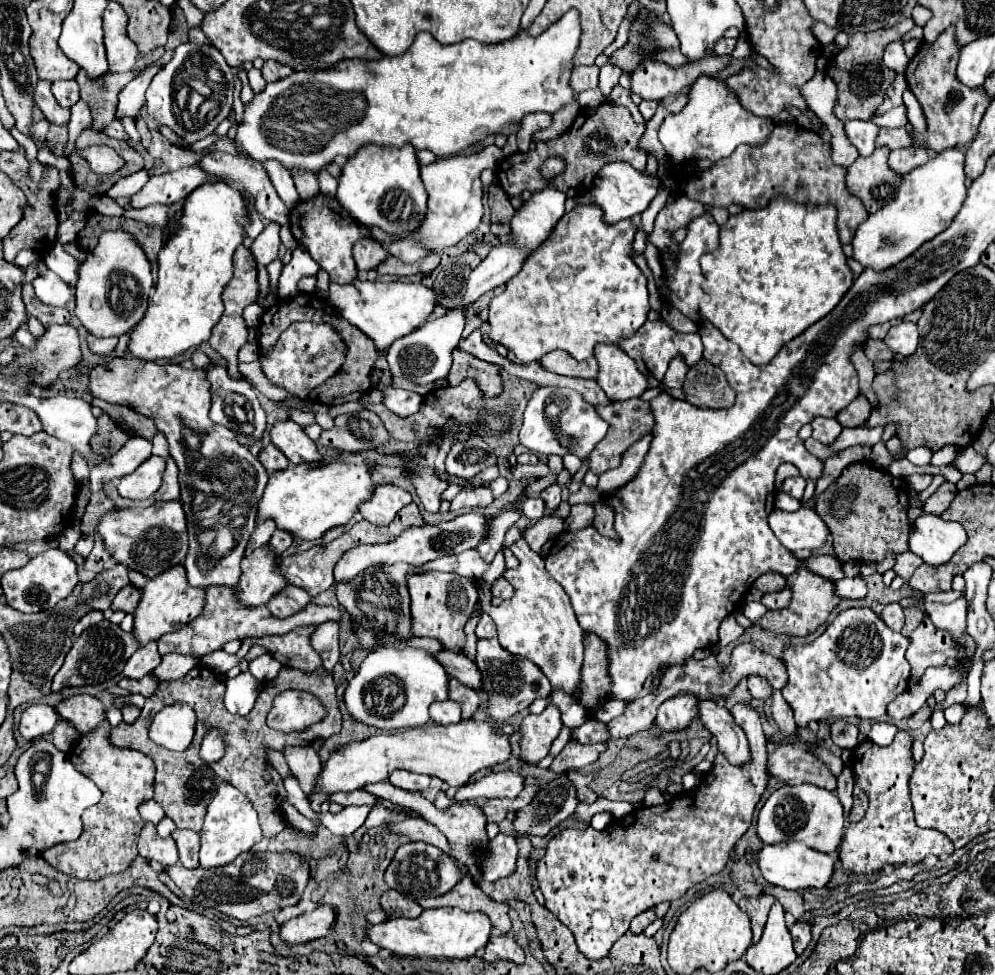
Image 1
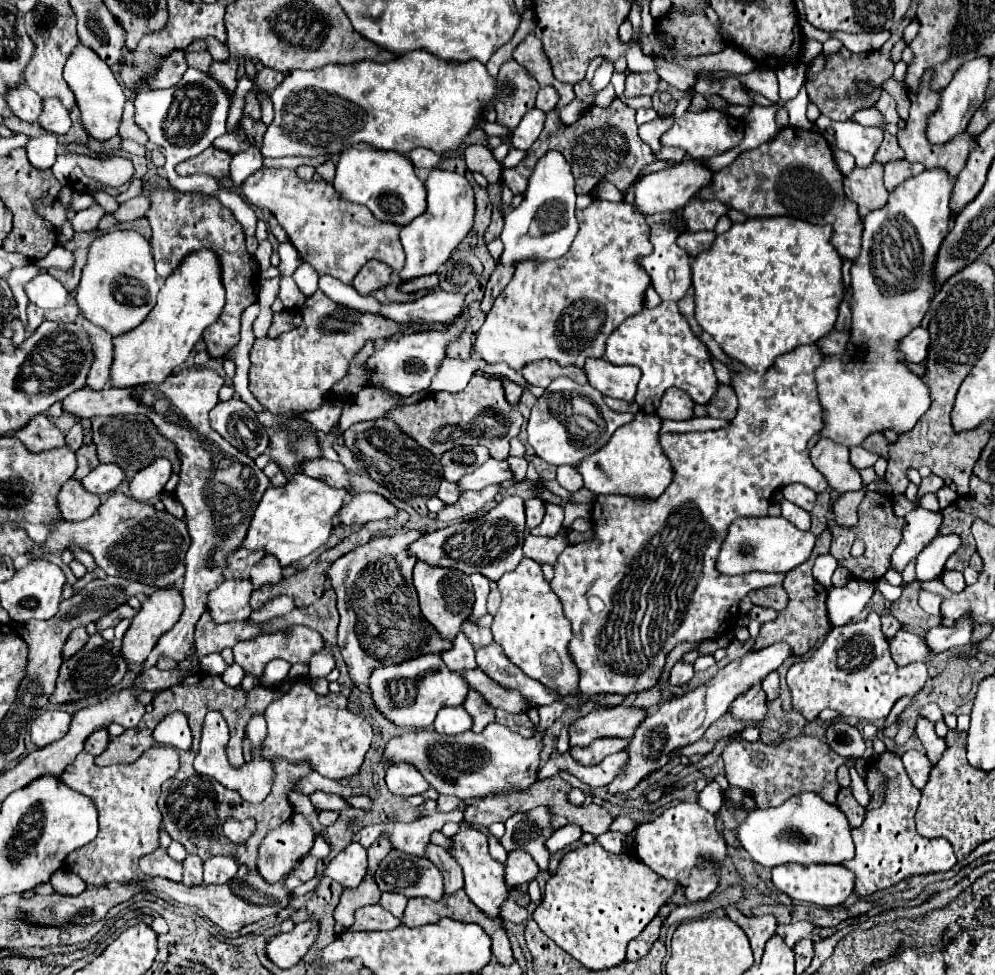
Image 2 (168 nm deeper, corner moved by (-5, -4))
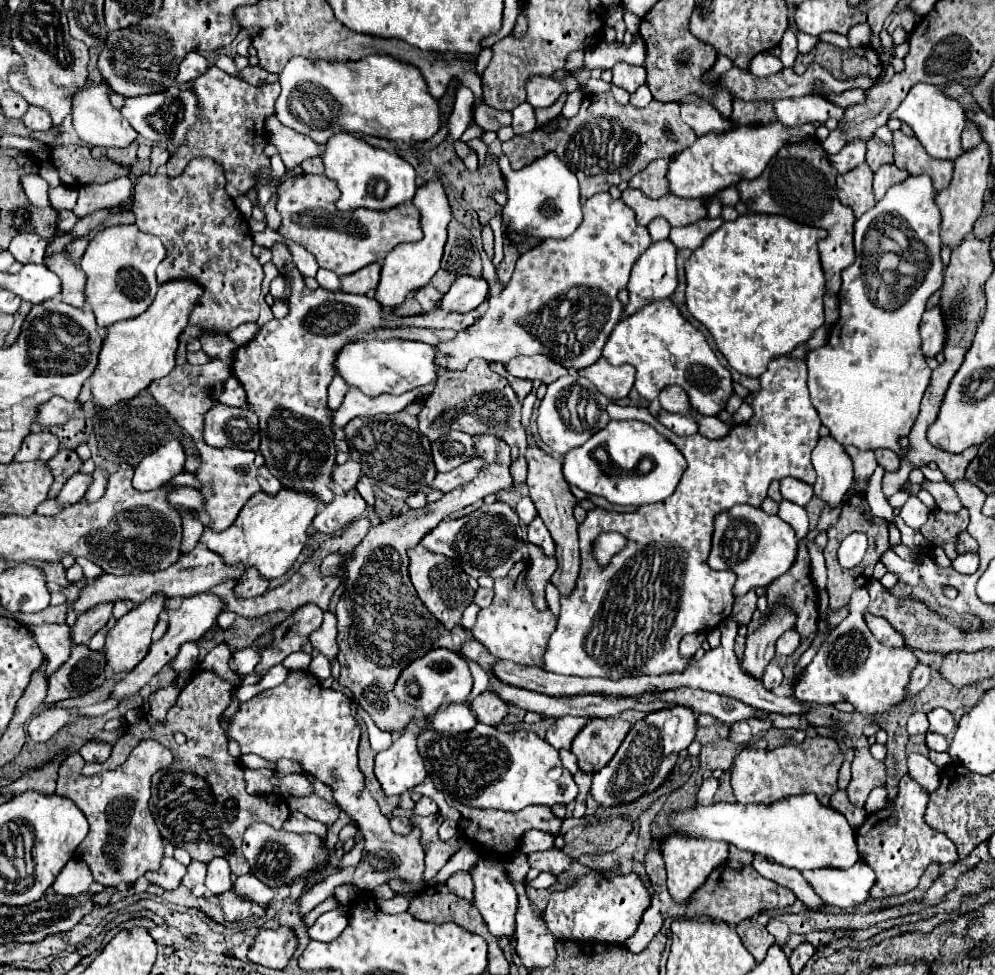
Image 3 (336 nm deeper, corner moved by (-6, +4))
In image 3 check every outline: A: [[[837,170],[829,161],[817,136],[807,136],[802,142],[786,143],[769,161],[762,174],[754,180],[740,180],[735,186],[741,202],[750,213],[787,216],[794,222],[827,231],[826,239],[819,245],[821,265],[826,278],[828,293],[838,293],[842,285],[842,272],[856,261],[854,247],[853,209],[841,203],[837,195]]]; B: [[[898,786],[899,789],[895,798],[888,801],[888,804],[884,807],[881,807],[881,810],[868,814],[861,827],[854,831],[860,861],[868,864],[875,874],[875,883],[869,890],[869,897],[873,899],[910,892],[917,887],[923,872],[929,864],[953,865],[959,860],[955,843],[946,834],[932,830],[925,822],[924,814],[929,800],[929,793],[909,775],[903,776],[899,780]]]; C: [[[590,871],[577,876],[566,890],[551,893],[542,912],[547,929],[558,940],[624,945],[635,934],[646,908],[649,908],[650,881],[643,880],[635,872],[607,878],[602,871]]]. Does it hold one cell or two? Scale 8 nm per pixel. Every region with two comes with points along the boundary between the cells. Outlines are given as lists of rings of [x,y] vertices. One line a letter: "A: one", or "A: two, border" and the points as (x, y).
A: one
B: one
C: one

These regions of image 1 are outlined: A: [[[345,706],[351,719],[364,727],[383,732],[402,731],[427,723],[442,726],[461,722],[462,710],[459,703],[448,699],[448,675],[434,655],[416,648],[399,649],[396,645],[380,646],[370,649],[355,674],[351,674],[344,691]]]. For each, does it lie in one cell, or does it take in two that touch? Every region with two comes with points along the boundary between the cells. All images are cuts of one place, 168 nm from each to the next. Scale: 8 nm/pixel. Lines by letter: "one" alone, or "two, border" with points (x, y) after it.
A: two, border (447, 699), (435, 700), (429, 706), (430, 722)

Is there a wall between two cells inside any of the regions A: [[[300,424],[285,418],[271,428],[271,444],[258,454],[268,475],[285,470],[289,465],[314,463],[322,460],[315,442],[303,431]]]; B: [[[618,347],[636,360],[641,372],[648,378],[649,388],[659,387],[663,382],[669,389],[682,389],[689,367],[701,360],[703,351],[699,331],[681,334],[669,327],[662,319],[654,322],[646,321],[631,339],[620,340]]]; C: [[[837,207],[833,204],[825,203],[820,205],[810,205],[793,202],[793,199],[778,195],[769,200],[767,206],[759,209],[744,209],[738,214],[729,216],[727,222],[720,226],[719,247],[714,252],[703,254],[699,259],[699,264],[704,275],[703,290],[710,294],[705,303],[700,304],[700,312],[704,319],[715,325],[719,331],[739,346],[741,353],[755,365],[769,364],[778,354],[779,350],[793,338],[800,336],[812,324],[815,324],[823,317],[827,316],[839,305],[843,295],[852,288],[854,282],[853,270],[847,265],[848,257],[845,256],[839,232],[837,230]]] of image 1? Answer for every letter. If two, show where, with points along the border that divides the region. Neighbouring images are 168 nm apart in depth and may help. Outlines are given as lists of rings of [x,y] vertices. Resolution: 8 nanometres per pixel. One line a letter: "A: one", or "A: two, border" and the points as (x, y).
A: two, border (272, 442), (282, 453), (290, 464)
B: two, border (689, 366), (679, 354), (676, 354), (668, 362), (662, 381)
C: one

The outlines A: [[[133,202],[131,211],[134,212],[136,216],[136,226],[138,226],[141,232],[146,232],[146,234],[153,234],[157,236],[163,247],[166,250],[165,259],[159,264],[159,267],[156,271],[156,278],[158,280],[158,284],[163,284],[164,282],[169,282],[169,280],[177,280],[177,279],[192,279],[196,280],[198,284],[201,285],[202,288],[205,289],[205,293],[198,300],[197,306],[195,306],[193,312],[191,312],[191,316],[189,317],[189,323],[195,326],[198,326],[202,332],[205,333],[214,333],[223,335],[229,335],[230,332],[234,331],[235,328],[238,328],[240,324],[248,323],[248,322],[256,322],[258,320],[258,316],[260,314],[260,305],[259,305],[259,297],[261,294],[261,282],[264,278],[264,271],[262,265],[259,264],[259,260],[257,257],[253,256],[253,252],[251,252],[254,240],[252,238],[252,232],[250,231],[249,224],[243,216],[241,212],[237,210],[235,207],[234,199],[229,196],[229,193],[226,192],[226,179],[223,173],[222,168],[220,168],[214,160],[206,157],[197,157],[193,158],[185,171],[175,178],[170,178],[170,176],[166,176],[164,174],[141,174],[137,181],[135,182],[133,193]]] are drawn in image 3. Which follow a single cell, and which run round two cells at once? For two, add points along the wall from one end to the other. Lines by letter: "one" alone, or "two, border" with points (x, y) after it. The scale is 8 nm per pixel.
A: one

